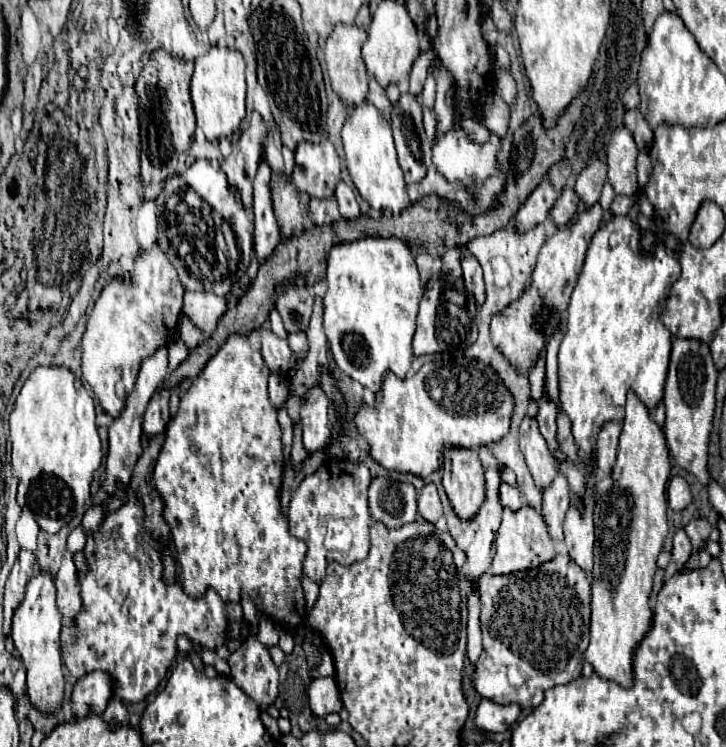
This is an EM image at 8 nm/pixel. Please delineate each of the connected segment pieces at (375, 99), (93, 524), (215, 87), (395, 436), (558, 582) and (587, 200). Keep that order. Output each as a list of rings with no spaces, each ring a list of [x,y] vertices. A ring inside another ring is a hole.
[[[369,78],[369,94],[367,94],[367,100],[375,108],[379,108],[385,114],[385,118],[391,118],[391,102],[389,102],[385,90],[375,82],[375,78]]]
[[[97,506],[97,508],[89,508],[81,524],[83,524],[83,528],[85,528],[87,534],[93,534],[95,530],[99,530],[103,518],[105,518],[105,512],[103,512],[101,506]]]
[[[211,46],[207,54],[197,58],[195,72],[191,78],[191,98],[195,108],[197,126],[205,132],[207,140],[231,138],[237,132],[246,114],[245,60],[237,50],[221,50]]]
[[[463,358],[461,362],[427,362],[417,374],[411,378],[397,378],[387,372],[381,384],[381,396],[377,404],[371,408],[361,404],[353,424],[357,434],[365,438],[369,446],[369,456],[387,470],[415,474],[427,478],[433,470],[441,468],[441,452],[445,446],[461,446],[475,448],[487,446],[501,440],[509,432],[509,422],[513,414],[513,396],[499,380],[497,372],[475,358]]]
[[[557,554],[533,570],[505,576],[485,572],[479,590],[483,652],[475,662],[471,680],[481,698],[517,704],[529,712],[543,702],[545,690],[581,676],[583,652],[589,644],[591,582],[587,572],[567,554]]]
[[[593,162],[589,164],[579,176],[577,176],[577,184],[575,184],[575,192],[581,196],[583,204],[587,208],[591,208],[595,202],[599,202],[601,196],[601,188],[607,180],[607,164],[605,162]]]

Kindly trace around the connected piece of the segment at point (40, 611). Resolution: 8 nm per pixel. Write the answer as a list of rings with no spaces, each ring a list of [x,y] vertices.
[[[39,572],[29,580],[25,600],[21,602],[21,606],[13,616],[11,638],[27,668],[27,696],[31,704],[43,714],[53,714],[63,704],[65,676],[63,676],[59,634],[61,634],[61,612],[55,604],[55,584],[49,574]]]

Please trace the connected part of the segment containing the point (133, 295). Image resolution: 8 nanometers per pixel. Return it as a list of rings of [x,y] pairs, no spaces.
[[[153,248],[137,256],[131,280],[111,280],[95,302],[83,334],[81,372],[109,416],[117,418],[123,412],[143,358],[151,356],[159,346],[165,346],[177,330],[183,292],[175,266],[159,248]]]

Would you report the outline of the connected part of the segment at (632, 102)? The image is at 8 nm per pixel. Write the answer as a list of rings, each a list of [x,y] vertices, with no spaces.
[[[635,82],[633,86],[629,86],[629,88],[627,88],[627,92],[625,92],[625,96],[623,96],[623,104],[625,104],[625,108],[637,108],[637,104],[639,104],[639,90],[637,90],[637,82]]]

